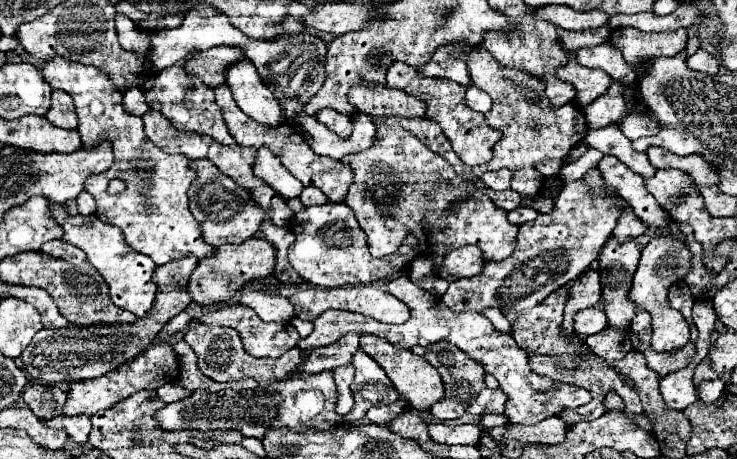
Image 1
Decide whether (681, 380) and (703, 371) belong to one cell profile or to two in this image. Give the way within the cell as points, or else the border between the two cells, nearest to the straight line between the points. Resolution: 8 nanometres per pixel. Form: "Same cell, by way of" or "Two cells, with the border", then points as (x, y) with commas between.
Two cells, with the border (698, 389), (695, 388), (693, 382), (694, 371), (695, 368), (706, 357), (708, 357)

